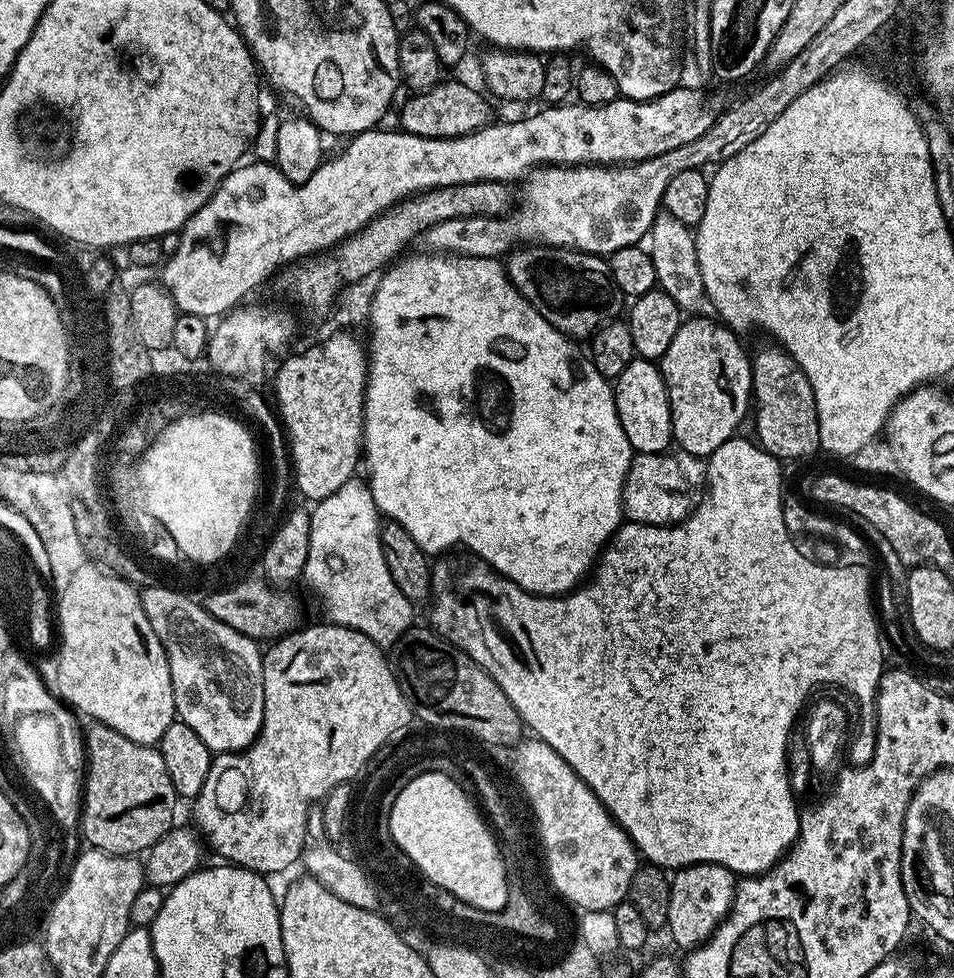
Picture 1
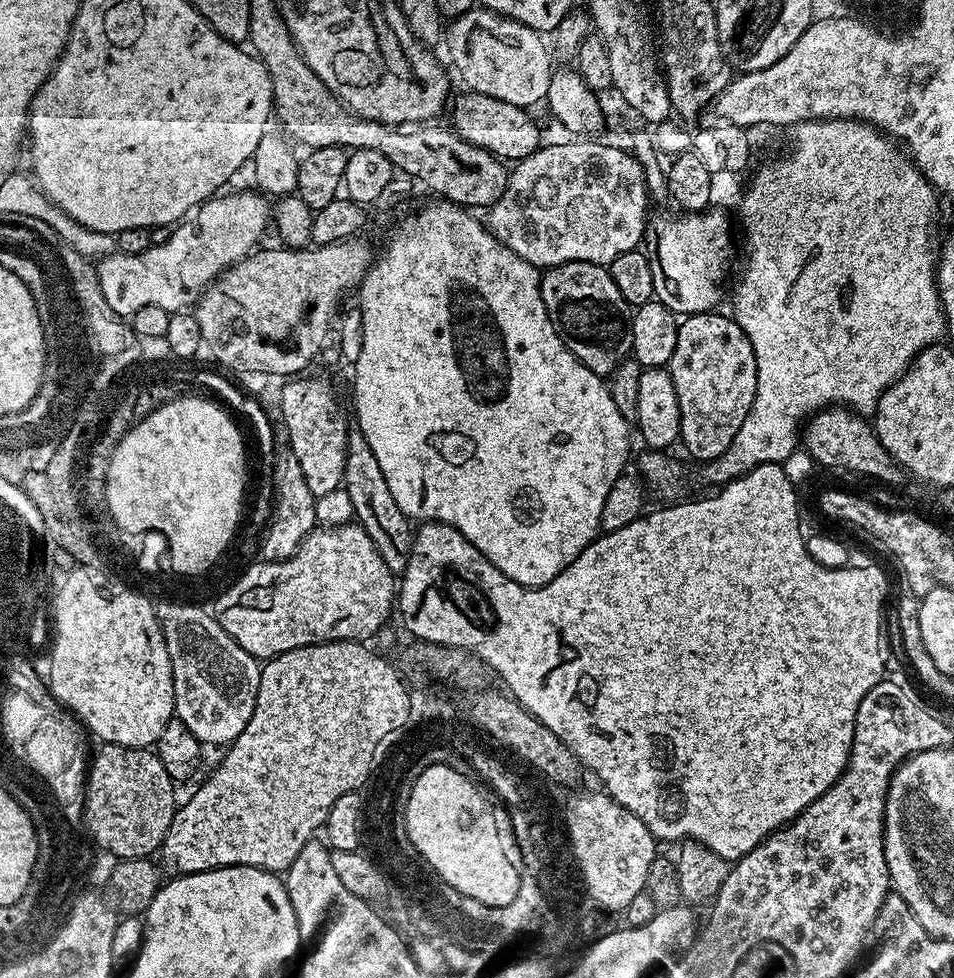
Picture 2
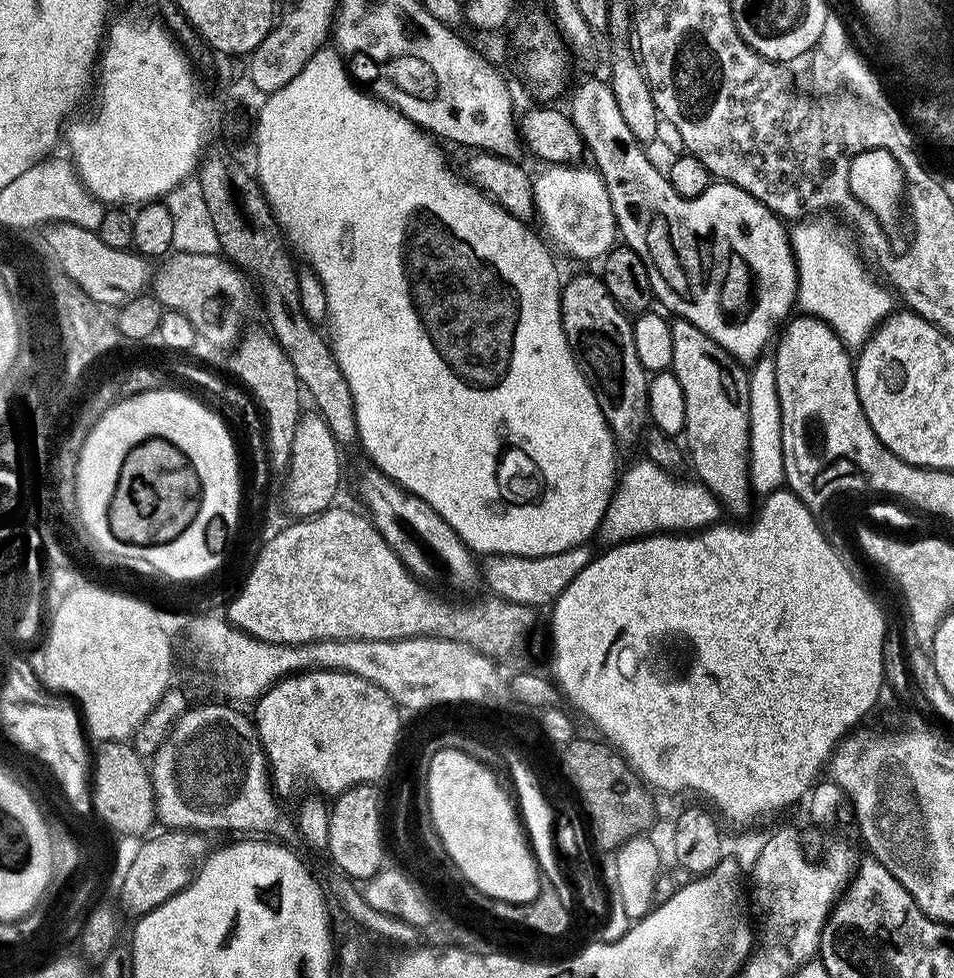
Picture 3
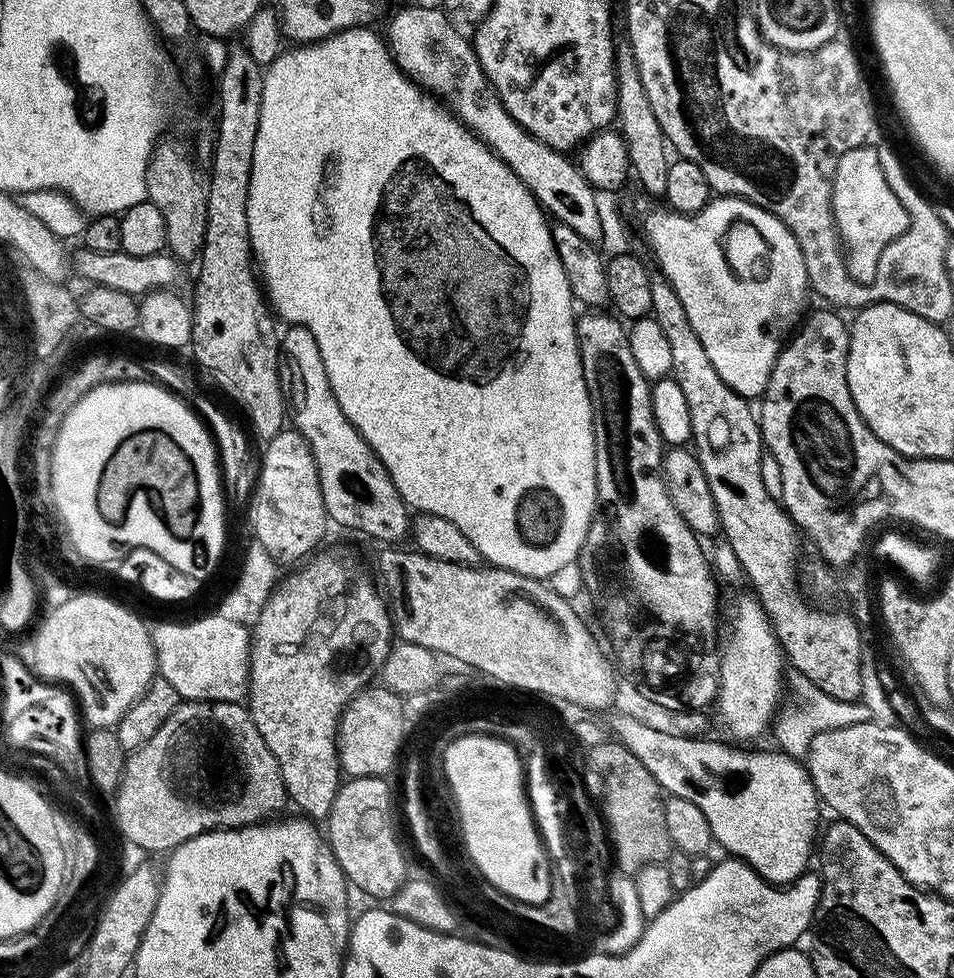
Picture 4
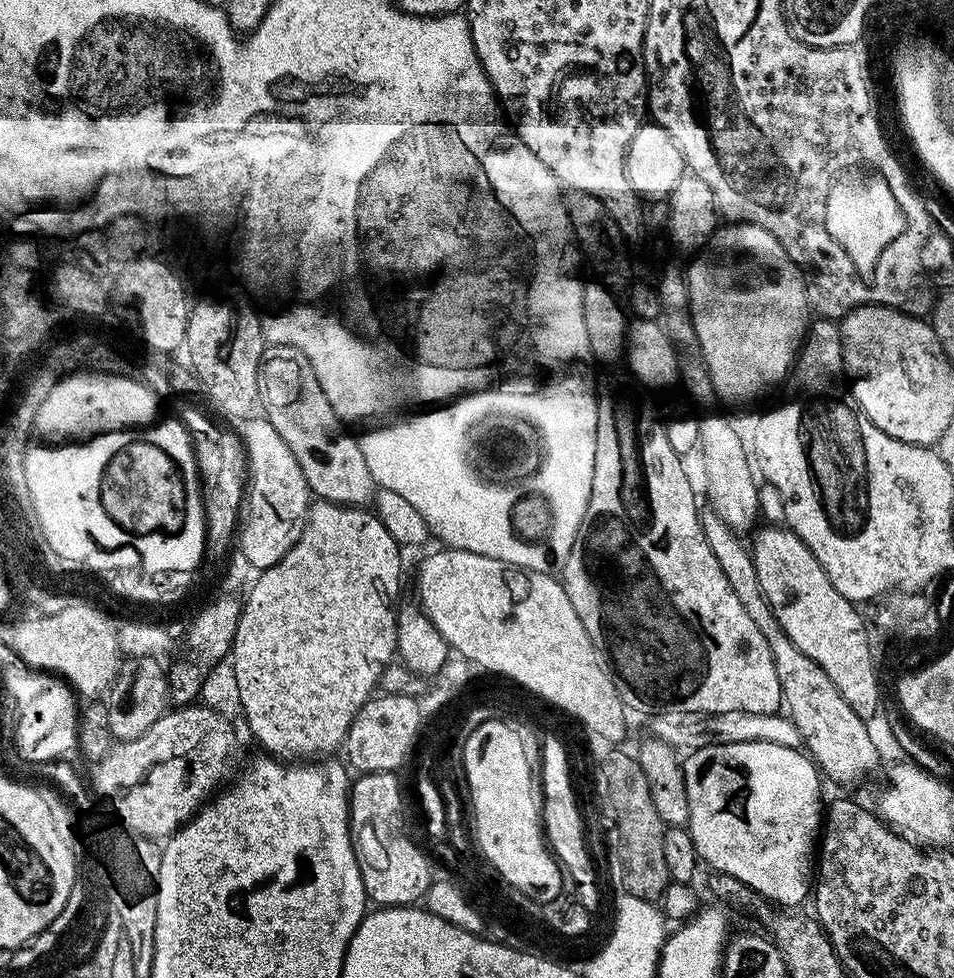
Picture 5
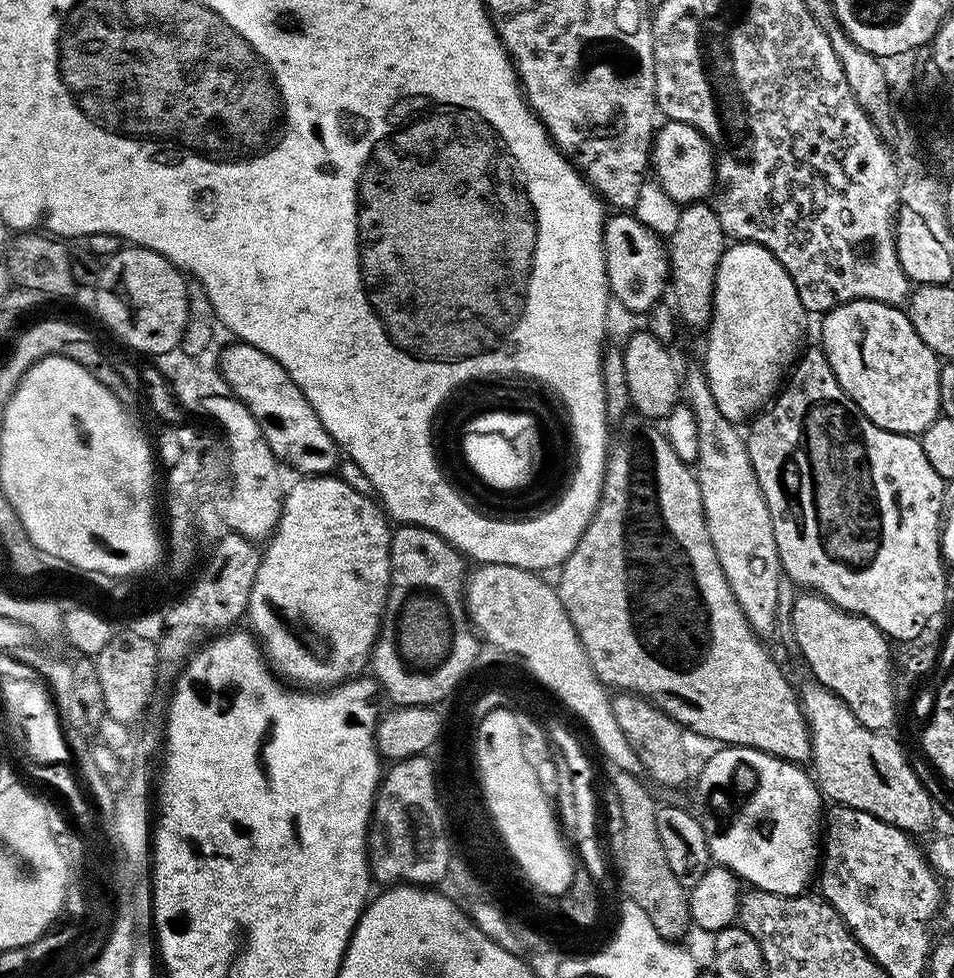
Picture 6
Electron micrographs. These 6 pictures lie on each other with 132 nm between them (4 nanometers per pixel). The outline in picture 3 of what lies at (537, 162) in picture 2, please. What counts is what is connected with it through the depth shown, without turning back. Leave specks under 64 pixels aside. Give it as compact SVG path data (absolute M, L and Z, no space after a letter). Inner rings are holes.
M580 162L550 164L541 167L540 173L535 173L532 181L534 216L544 227L543 235L566 255L576 260L599 261L607 256L618 240L614 206L610 206L610 194L600 173L595 167L583 168L582 165Z

